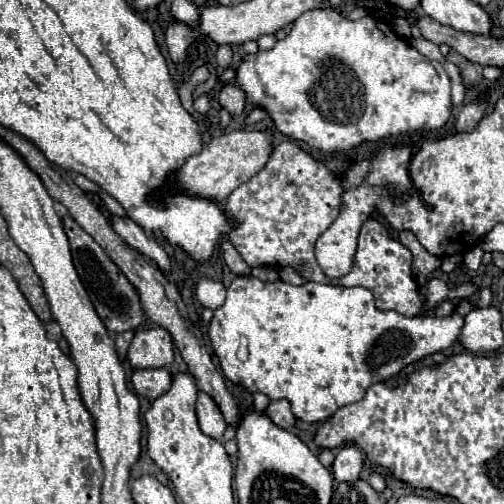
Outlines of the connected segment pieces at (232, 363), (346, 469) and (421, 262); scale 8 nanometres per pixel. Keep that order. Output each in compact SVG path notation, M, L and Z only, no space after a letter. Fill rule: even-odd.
M238 276L228 288L224 306L214 310L214 320L210 322L208 334L228 380L242 384L248 392L264 392L270 396L270 400L288 400L292 404L294 416L302 422L322 422L342 406L362 400L372 384L396 376L404 366L428 354L450 348L458 340L462 326L464 318L456 312L446 318L408 318L398 312L378 310L374 306L372 292L362 286L344 288L316 282L292 286L282 280L262 282L256 278ZM240 336L248 338L246 362L238 360Z
M344 446L338 450L336 458L334 458L334 464L332 464L332 474L338 482L348 482L348 484L354 484L360 476L360 470L362 470L362 454L356 446Z
M402 230L402 232L400 232L400 242L414 254L414 260L412 260L414 278L416 278L418 284L424 284L424 282L428 280L428 276L442 264L442 258L430 254L430 252L418 242L418 238L416 238L412 232L408 232L408 230Z

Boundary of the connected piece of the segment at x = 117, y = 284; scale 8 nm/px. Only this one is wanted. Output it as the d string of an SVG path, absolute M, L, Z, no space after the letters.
M64 216L62 224L64 224L64 230L70 240L72 260L78 270L78 276L80 276L86 292L90 294L90 300L92 300L98 316L102 318L104 326L116 334L126 332L126 330L134 330L142 322L142 316L144 316L142 306L140 306L140 298L138 298L138 292L134 290L134 286L126 280L126 276L120 272L120 268L106 256L106 252L94 242L94 238L90 234L86 234L72 220L72 216Z

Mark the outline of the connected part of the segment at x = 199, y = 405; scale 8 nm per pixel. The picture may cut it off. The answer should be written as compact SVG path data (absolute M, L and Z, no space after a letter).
M198 392L198 402L196 402L196 414L198 414L198 424L200 430L216 440L222 440L222 434L226 430L226 422L224 416L218 408L218 404L206 394L206 392Z

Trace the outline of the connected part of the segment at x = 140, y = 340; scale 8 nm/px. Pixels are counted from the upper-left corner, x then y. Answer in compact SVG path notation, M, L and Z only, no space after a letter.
M152 328L138 332L128 348L132 368L168 368L174 362L174 344L166 328Z

